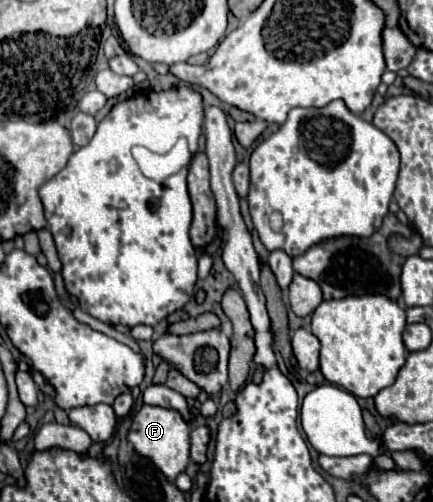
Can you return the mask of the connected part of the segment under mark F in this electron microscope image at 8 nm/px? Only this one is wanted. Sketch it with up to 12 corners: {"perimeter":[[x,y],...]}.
{"perimeter":[[143,404],[129,442],[171,482],[189,462],[177,410]]}

